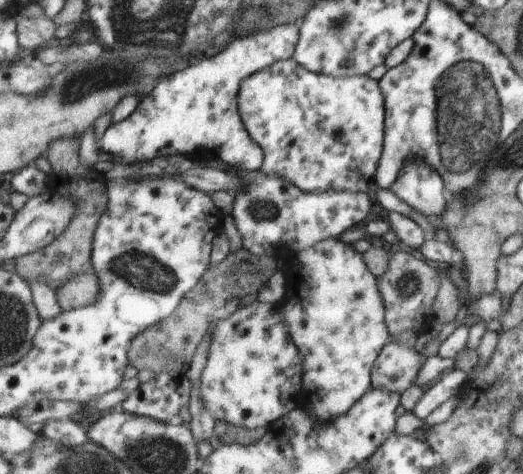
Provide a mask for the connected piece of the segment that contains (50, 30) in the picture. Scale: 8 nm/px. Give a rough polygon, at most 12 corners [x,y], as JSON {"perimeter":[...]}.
{"perimeter":[[19,18],[25,52],[57,37],[59,26],[48,18]]}

